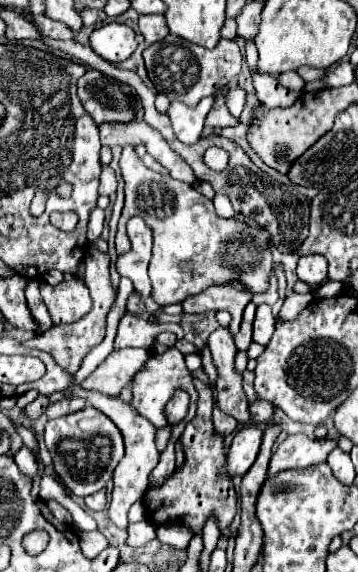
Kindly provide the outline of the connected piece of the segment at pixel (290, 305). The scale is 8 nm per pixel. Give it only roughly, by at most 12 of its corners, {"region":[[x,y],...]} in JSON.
{"region":[[290,294],[278,314],[280,320],[296,318],[314,298]]}

